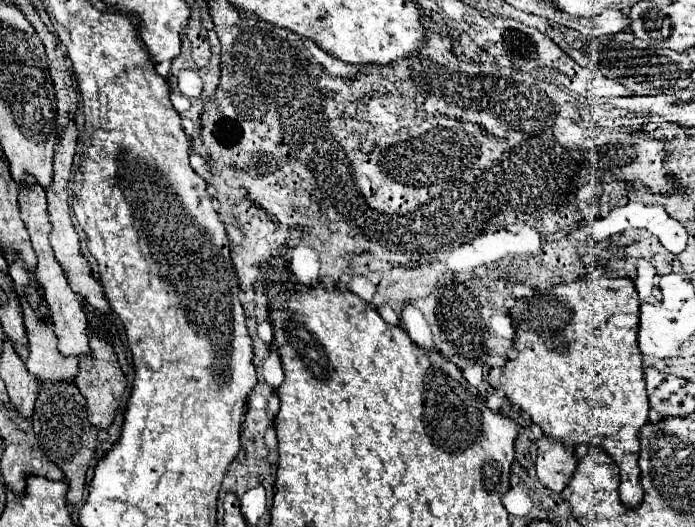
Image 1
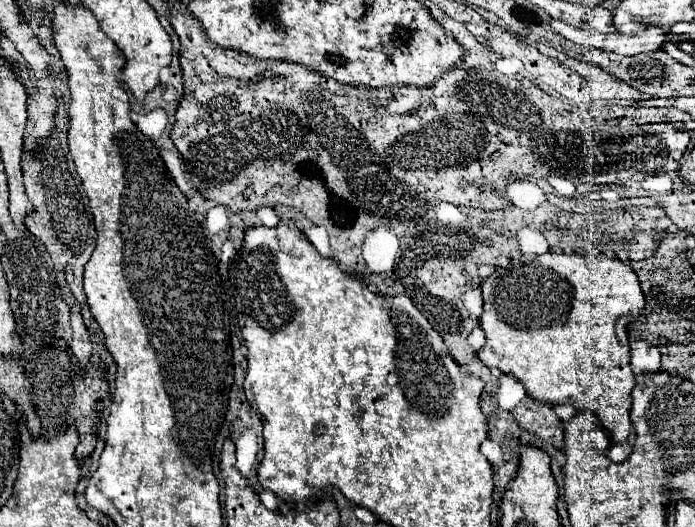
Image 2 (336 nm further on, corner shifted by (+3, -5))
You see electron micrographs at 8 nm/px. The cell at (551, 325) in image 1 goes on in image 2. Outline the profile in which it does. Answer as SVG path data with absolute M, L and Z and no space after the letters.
M555 252L541 256L523 254L519 262L497 268L485 278L481 290L485 302L481 328L487 336L487 344L479 350L479 360L491 370L515 376L523 382L527 396L537 402L549 406L571 404L575 410L591 410L597 414L601 426L611 436L609 458L613 462L627 460L635 442L635 428L629 420L635 374L629 366L631 348L627 342L627 328L623 330L619 322L625 322L627 316L633 318L633 314L645 308L645 296L631 266L607 256L567 256Z

